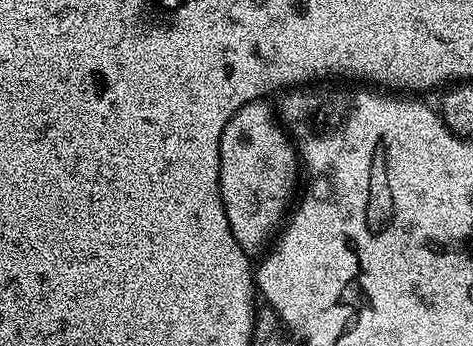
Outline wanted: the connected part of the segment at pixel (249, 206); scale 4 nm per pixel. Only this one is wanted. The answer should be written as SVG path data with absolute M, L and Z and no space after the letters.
M258 99L248 101L246 105L239 107L239 111L231 115L227 127L223 127L223 139L219 143L219 185L223 207L227 211L227 223L231 223L231 231L239 247L243 247L250 255L260 254L270 244L271 238L286 220L294 204L295 194L298 192L299 154L297 146L285 126L281 124L274 106L272 109L269 103L268 100Z

